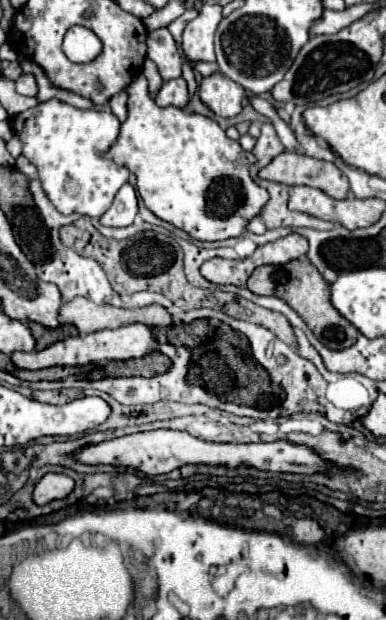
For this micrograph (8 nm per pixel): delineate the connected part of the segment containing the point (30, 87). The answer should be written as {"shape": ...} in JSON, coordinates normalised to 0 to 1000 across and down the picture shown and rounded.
{"shape":[[[80,119],[52,123],[41,132],[41,147],[60,155],[96,155],[96,132]]]}

